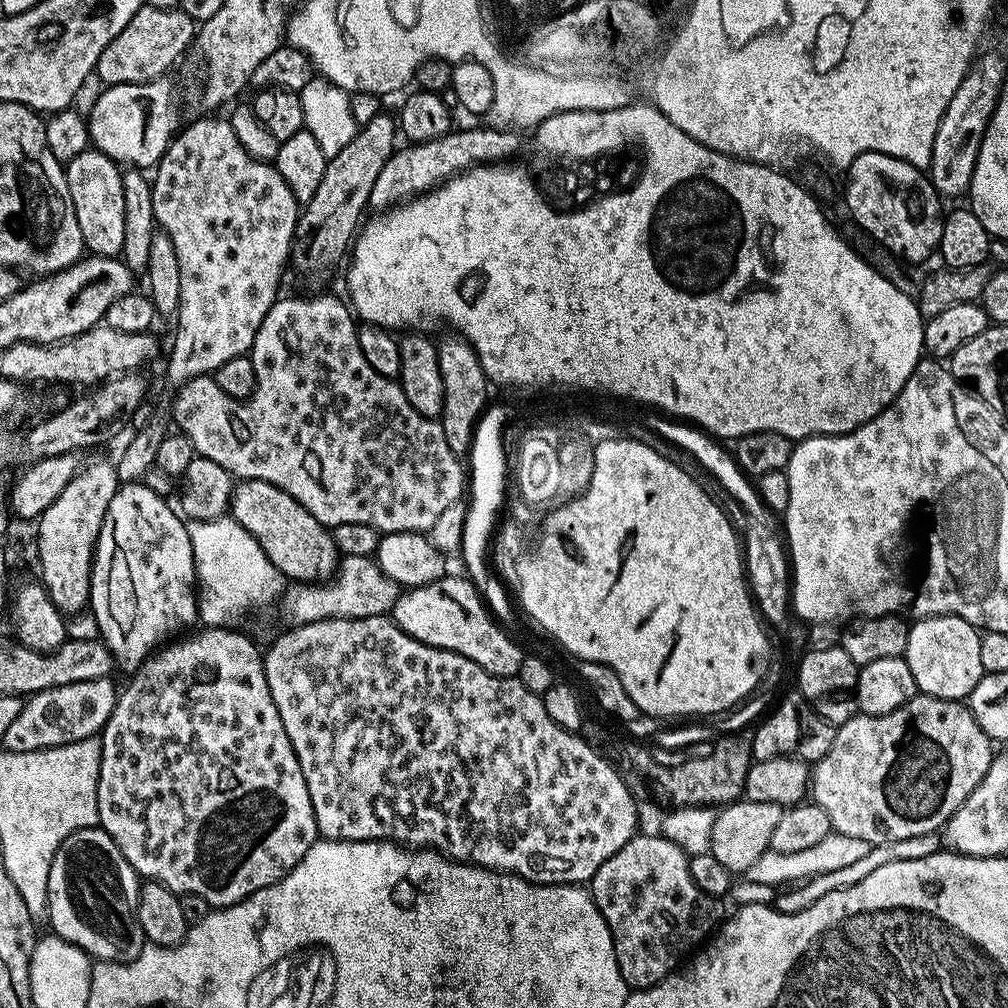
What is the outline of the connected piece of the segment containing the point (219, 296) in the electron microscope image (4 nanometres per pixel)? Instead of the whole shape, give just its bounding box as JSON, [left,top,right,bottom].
[152,114,300,386]

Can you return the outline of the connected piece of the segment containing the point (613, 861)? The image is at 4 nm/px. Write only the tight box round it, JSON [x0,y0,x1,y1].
[592,834,717,989]

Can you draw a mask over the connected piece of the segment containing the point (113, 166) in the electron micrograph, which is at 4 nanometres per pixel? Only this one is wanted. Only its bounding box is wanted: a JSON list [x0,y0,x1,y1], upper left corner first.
[66,150,124,257]

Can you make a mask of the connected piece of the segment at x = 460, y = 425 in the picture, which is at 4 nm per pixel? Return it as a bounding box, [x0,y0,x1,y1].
[438,334,490,454]

